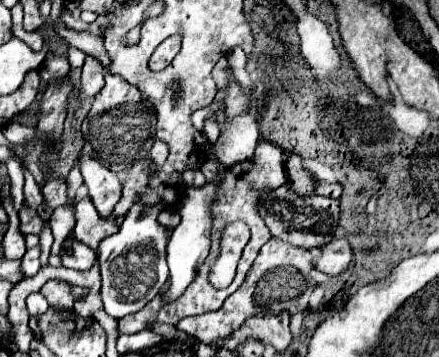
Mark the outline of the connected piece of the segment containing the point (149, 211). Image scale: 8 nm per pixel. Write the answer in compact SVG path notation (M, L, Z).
M139 198L125 214L119 232L103 238L99 242L99 260L101 260L101 280L103 280L103 306L105 310L141 310L149 300L153 300L161 286L165 284L167 270L167 240L171 238L171 228L163 226L157 216L165 210L159 204L143 204Z

